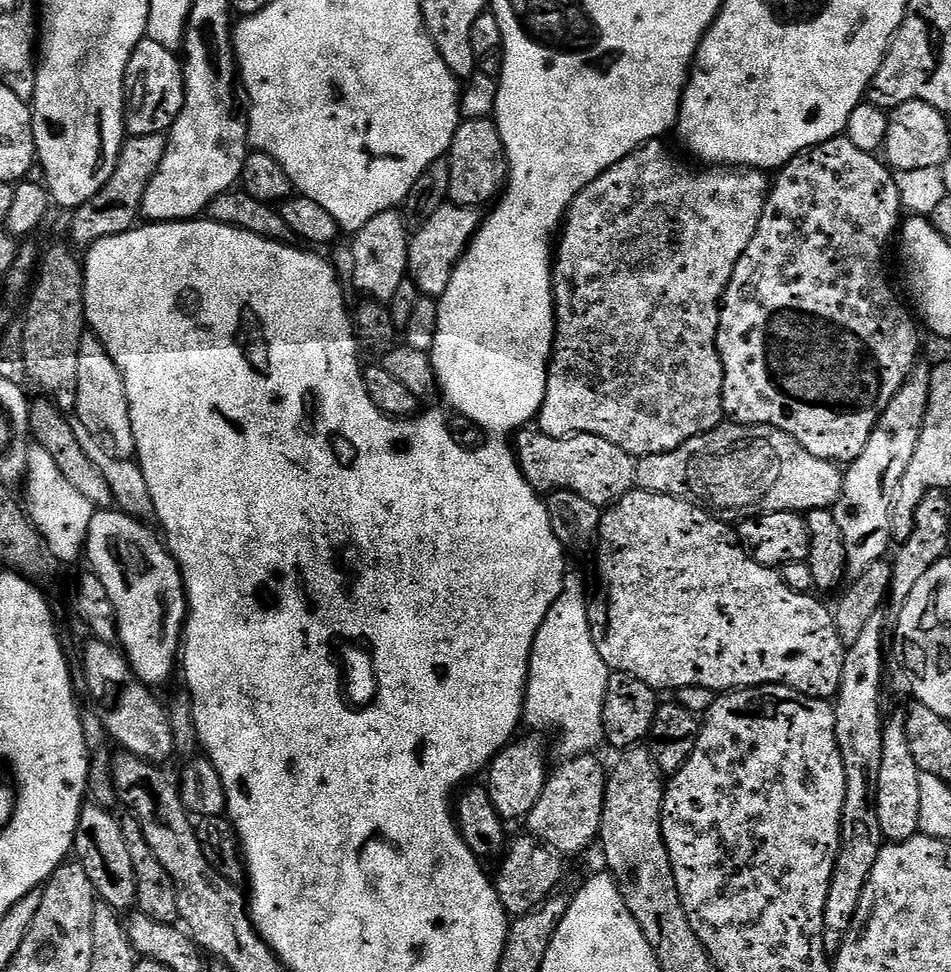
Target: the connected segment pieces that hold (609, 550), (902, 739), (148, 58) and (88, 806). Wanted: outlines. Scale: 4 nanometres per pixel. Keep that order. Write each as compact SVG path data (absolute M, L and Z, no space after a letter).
M639 490L627 492L624 497L616 501L615 504L611 505L611 507L601 515L600 535L598 537L598 553L599 552L600 576L604 579L605 586L608 587L608 637L606 637L605 640L602 640L602 643L600 644L600 653L602 654L605 664L608 665L609 669L611 669L613 673L638 678L642 683L644 683L645 689L659 690L661 693L663 693L662 691L671 692L671 694L676 694L680 689L690 687L708 688L709 690L719 694L727 694L741 688L759 688L761 684L784 684L788 688L798 690L802 694L812 696L816 700L831 701L840 690L840 684L843 678L846 645L844 639L840 636L840 631L836 628L836 617L833 609L831 607L828 609L822 601L815 600L815 595L790 590L790 586L784 581L783 575L781 575L775 567L767 564L759 564L757 560L750 555L748 549L741 544L737 529L733 527L731 523L717 518L713 513L701 508L700 505L692 504L689 500L679 500L673 496L667 496L666 494L654 494L653 492L641 492Z
M903 719L887 721L882 746L881 773L878 776L876 808L881 834L888 842L903 842L920 832L922 786L920 770L915 764Z
M144 39L128 63L124 79L124 126L128 136L167 133L184 109L184 65L173 49Z
M95 802L85 803L80 811L80 825L76 827L76 843L74 852L79 863L83 864L86 874L90 874L92 885L96 888L97 897L103 903L109 904L111 908L125 910L136 908L136 899L138 898L138 882L134 874L134 858L130 856L130 846L126 844L126 838L122 832L120 820L112 817L113 813L107 808L102 808Z

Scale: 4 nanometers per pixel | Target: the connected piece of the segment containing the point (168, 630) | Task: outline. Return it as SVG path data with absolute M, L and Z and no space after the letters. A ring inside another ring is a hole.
M100 510L91 517L90 520L90 548L92 544L92 564L96 577L102 582L102 586L106 586L106 594L110 594L110 602L114 602L114 610L116 611L116 625L118 626L118 644L125 656L128 658L128 665L132 667L132 673L138 677L144 684L149 686L157 686L156 684L164 684L172 676L172 671L177 671L178 661L182 656L182 641L184 639L184 629L188 619L188 598L184 591L184 576L180 572L180 566L177 564L171 552L168 551L165 541L159 535L148 529L147 523L141 522L137 517L128 515L123 510Z

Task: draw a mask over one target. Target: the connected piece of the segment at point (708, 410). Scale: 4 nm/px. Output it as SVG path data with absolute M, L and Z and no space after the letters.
M649 142L636 152L632 152L626 158L622 158L622 162L618 162L613 168L604 172L590 186L586 187L576 196L576 201L572 203L568 210L568 215L562 225L562 231L559 233L560 252L554 256L554 299L556 302L556 342L553 349L552 362L549 365L547 394L544 399L544 405L540 408L538 417L539 431L546 433L547 436L554 438L567 438L570 436L578 436L580 434L594 434L606 438L606 442L614 442L614 446L618 446L622 450L626 450L626 454L630 454L634 458L641 456L649 456L650 454L662 454L674 450L678 446L682 446L690 438L694 438L703 432L709 432L715 428L719 428L725 419L724 410L724 363L720 357L720 351L716 345L716 339L721 332L720 327L720 309L724 298L724 291L728 288L728 283L732 280L734 270L738 266L738 262L742 258L742 254L750 246L750 242L754 238L754 234L758 230L758 226L764 217L764 208L768 204L768 194L770 191L770 180L768 180L763 171L755 168L746 168L743 170L704 170L708 172L699 172L696 168L691 168L688 164L683 164L670 149L664 145L664 142Z

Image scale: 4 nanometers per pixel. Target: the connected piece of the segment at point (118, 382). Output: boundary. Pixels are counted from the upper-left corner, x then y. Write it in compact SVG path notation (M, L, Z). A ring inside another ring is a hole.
M85 339L81 346L80 358L75 415L80 415L86 431L104 439L113 448L109 448L113 453L124 458L131 457L136 450L136 439L130 420L124 373L120 372L115 361L112 360L111 353L99 339Z

